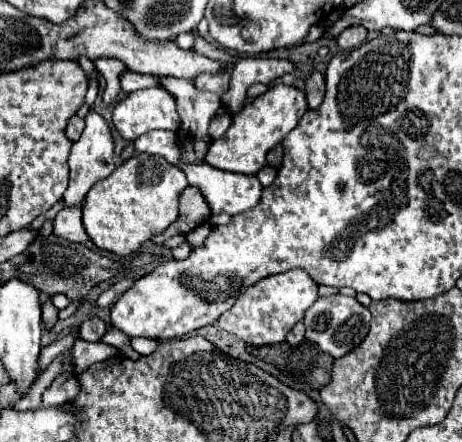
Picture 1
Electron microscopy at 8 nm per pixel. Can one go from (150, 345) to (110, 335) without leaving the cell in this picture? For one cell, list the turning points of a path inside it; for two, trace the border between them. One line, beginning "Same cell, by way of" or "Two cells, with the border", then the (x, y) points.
Two cells, with the border (131, 340), (132, 348), (134, 348), (134, 350), (136, 350), (136, 352), (138, 352), (138, 354), (141, 354), (142, 356)

